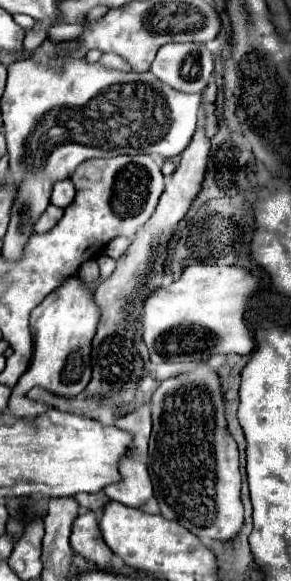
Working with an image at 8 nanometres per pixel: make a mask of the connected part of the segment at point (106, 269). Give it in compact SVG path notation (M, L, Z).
M103 253L97 258L97 262L100 268L99 281L107 279L114 271L116 261Z

